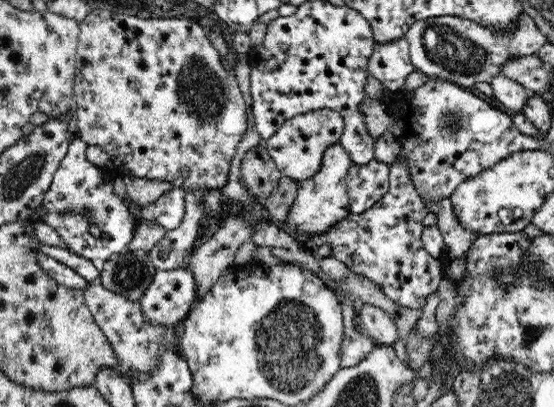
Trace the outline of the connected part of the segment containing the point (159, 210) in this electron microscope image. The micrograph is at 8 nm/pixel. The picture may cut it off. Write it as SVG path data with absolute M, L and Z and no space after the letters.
M174 187L146 208L140 208L137 203L132 203L132 206L135 207L134 213L161 224L168 231L179 228L186 216L185 192L180 187Z

